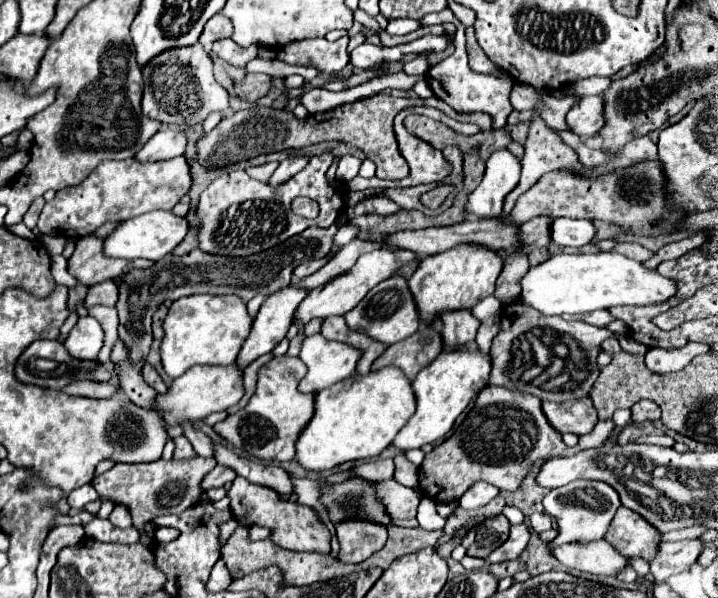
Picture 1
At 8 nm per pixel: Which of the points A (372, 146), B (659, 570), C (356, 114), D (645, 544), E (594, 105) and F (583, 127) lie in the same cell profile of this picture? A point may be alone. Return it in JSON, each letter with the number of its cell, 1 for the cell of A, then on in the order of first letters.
{"A":1,"B":2,"C":1,"D":3,"E":4,"F":4}

